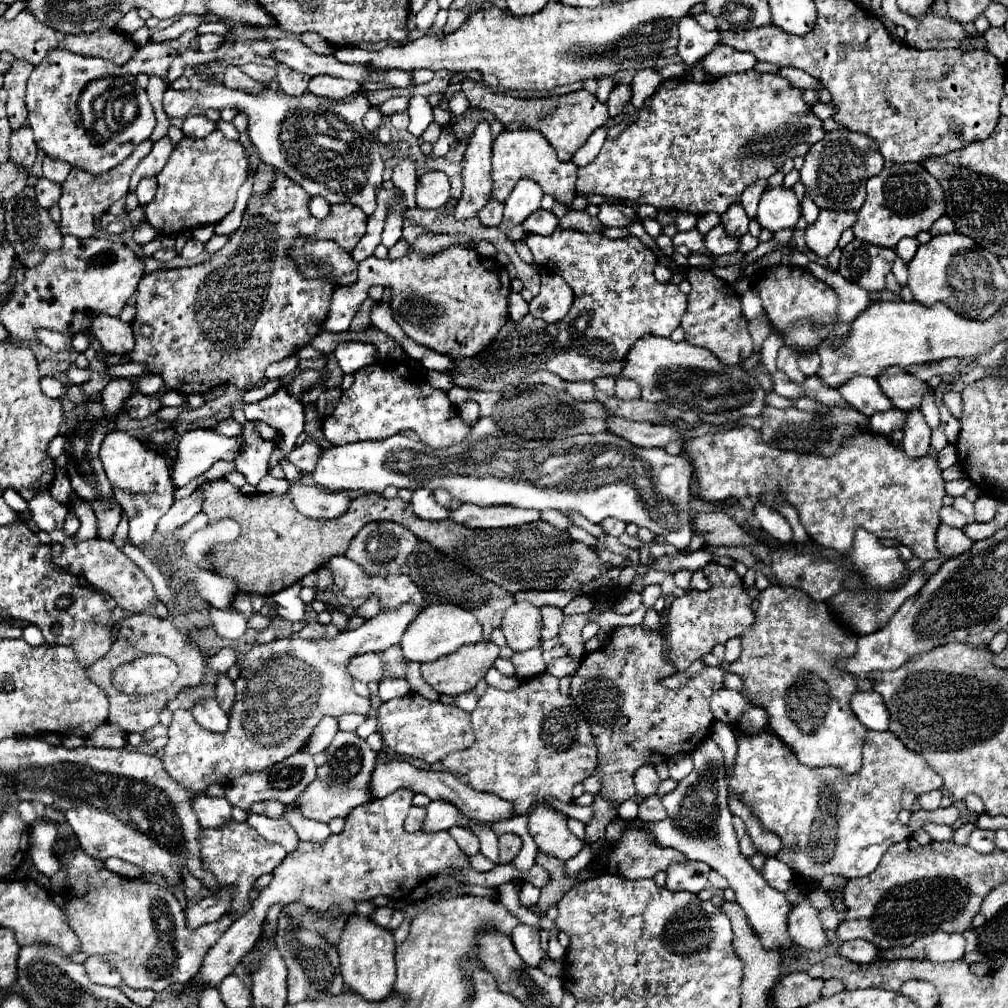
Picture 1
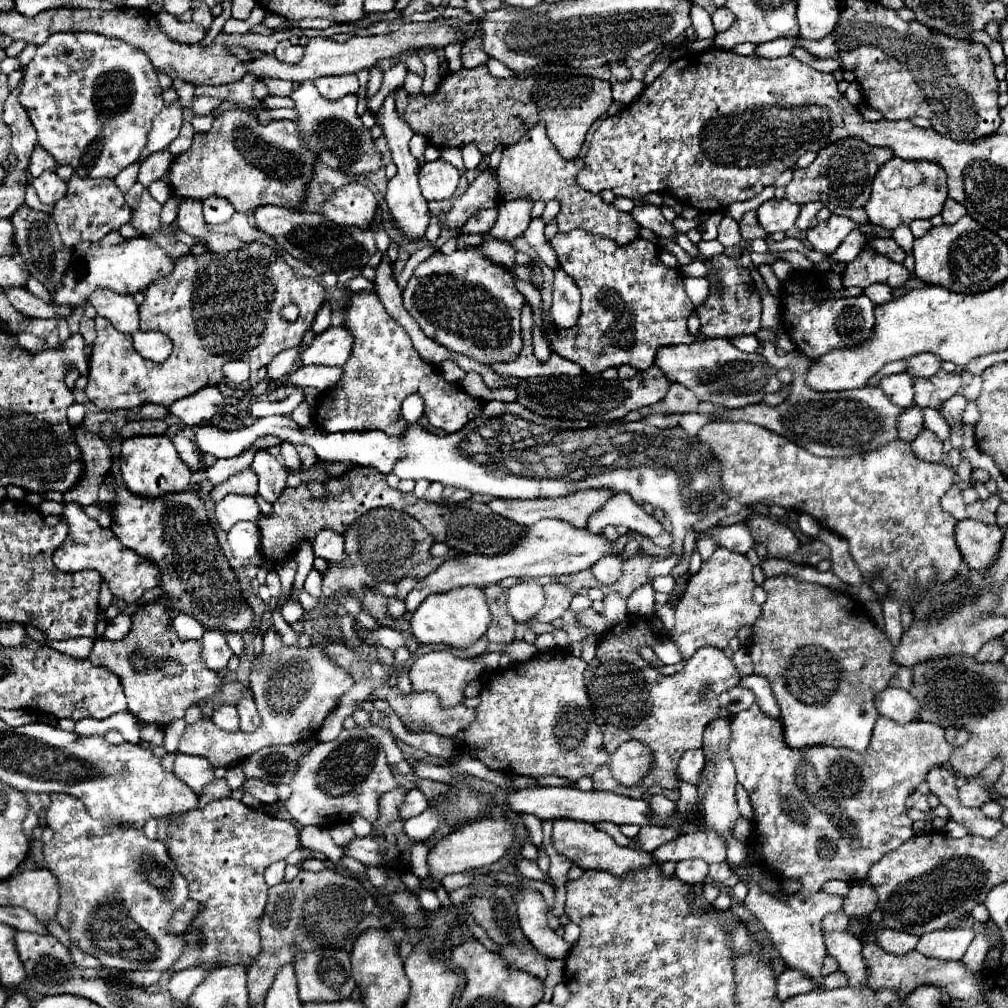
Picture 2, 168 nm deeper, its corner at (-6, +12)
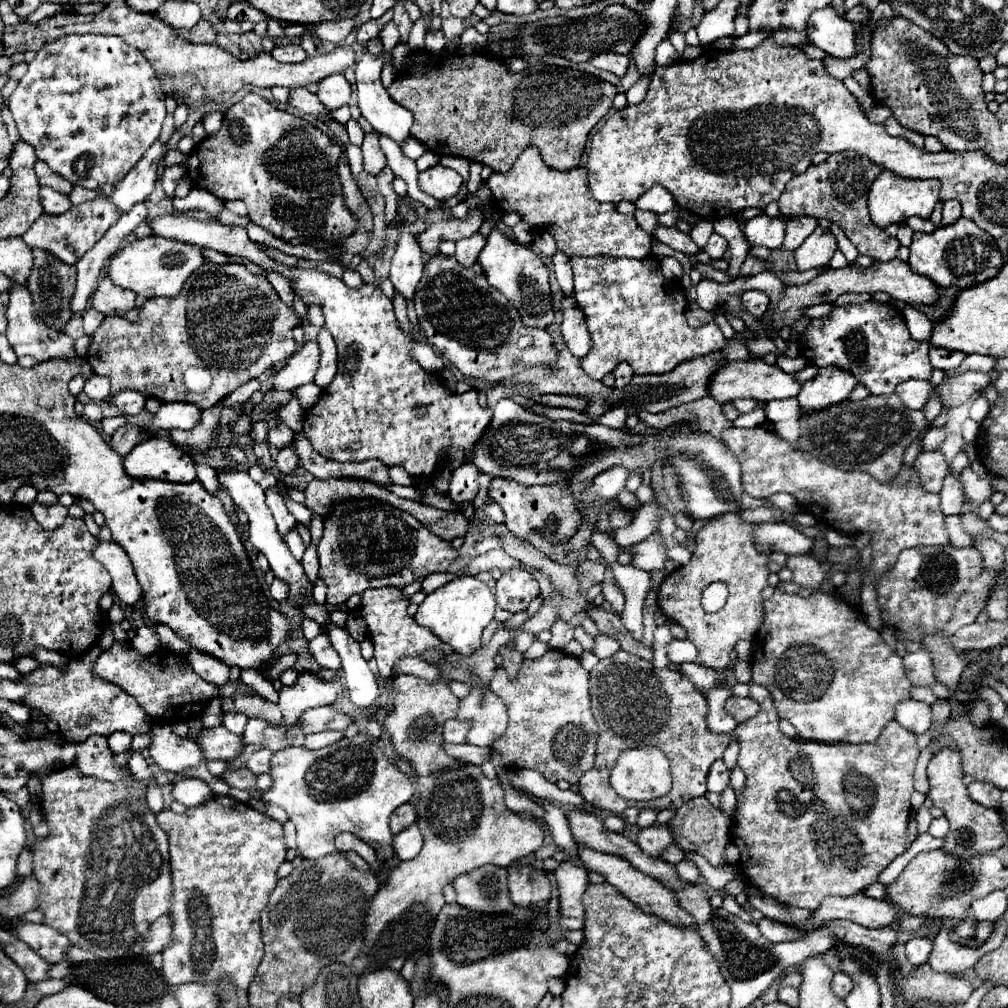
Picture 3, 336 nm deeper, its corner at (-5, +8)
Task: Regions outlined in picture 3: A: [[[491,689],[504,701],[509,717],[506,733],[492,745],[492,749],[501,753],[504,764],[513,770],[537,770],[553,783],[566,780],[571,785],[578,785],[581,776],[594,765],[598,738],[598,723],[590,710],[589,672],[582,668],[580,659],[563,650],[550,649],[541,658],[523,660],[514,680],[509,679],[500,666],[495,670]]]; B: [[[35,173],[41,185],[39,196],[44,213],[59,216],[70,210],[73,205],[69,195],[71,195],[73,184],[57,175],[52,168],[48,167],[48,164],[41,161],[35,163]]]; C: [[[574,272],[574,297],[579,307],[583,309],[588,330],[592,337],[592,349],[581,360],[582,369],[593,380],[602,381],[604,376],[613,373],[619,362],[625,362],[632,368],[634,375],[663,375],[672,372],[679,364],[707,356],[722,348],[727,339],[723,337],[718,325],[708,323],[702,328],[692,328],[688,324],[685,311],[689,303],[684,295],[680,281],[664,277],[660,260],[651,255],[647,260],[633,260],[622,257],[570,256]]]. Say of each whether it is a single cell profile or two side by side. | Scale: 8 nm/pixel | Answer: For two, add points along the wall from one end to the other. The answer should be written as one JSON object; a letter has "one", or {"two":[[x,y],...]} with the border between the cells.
{"A":"one","B":{"two":[[41,187],[49,186],[68,195]]},"C":"one"}

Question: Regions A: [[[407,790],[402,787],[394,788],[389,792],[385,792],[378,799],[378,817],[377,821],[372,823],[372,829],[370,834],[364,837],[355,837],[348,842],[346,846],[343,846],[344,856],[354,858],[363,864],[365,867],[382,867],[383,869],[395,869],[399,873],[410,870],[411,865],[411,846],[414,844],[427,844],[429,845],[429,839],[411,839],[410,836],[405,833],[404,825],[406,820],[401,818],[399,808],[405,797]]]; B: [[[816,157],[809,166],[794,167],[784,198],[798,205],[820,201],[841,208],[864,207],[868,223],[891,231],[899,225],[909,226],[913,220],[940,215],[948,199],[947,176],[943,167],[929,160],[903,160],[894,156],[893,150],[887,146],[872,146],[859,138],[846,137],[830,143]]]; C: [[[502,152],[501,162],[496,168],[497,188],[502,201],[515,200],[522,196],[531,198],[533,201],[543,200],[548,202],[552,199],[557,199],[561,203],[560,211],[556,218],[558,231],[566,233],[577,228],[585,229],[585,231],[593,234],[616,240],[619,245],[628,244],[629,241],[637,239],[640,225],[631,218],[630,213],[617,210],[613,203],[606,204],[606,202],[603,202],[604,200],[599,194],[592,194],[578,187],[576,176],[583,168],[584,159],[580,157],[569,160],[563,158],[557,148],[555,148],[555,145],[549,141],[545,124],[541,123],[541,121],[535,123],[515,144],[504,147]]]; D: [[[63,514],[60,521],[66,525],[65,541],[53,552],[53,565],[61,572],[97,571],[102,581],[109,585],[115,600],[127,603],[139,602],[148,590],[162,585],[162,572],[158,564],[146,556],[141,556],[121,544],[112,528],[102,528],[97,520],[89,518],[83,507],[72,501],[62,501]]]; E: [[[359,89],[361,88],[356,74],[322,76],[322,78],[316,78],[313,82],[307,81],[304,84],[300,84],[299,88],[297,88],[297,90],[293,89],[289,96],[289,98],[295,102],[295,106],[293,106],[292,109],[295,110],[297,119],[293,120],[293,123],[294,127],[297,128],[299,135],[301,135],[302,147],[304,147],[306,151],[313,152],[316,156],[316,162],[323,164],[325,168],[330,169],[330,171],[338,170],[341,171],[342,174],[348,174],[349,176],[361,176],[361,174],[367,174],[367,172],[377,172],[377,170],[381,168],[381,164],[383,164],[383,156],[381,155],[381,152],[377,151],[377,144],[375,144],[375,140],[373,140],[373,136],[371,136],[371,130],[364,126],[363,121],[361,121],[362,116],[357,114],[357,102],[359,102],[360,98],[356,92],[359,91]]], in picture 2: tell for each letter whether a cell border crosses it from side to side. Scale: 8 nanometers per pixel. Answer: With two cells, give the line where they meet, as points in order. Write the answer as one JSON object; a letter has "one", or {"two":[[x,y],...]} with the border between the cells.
{"A":"one","B":{"two":[[894,156],[878,168],[872,179],[870,193],[864,206]]},"C":"one","D":"one","E":{"two":[[313,82],[316,89],[329,99],[337,99],[348,93],[355,93]]}}

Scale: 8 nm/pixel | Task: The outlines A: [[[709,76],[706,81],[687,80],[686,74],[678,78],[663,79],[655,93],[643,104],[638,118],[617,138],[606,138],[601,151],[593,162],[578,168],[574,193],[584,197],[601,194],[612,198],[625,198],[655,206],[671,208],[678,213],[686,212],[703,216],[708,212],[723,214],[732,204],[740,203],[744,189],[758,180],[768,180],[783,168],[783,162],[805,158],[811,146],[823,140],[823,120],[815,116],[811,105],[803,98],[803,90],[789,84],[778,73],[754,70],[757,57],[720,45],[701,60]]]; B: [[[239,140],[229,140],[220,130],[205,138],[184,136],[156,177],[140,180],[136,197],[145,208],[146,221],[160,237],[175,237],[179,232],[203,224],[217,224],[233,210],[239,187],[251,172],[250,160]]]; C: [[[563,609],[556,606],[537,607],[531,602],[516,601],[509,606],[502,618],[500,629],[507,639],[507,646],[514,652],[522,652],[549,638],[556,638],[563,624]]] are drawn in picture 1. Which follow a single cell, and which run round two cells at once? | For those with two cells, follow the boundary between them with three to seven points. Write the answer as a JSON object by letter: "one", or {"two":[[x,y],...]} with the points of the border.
{"A":{"two":[[753,69],[731,73],[709,78]]},"B":{"two":[[156,177],[154,195],[144,206]]},"C":{"two":[[540,607],[539,611],[542,622],[540,635],[543,639]]}}

